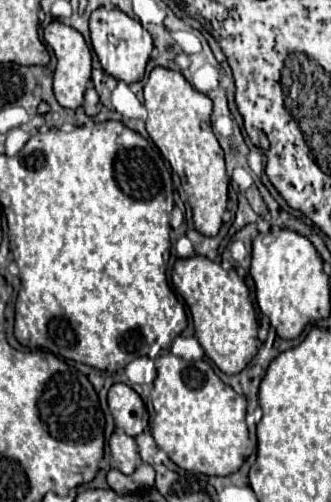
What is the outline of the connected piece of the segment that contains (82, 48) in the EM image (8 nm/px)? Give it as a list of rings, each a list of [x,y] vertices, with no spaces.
[[[51,21],[47,27],[45,27],[45,33],[43,33],[47,45],[53,47],[55,51],[55,57],[57,57],[57,69],[55,69],[55,79],[53,79],[53,91],[55,91],[55,97],[59,101],[59,105],[67,107],[67,109],[77,109],[81,107],[83,103],[83,93],[85,93],[85,87],[87,87],[87,81],[91,79],[91,51],[83,39],[83,35],[61,23],[61,21]]]

